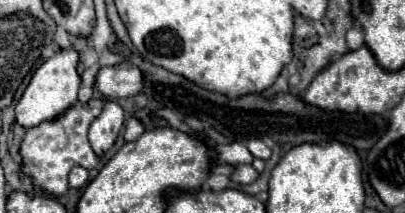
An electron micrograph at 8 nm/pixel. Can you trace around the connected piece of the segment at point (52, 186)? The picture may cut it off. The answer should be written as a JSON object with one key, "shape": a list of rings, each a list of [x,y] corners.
{"shape":[[[91,98],[87,106],[73,104],[57,120],[29,128],[21,140],[21,158],[23,158],[21,174],[29,176],[43,192],[49,192],[53,196],[63,196],[69,190],[67,174],[73,166],[83,166],[91,170],[101,162],[101,158],[93,152],[87,140],[87,130],[91,122],[101,114],[101,110],[103,110],[103,100]]]}

